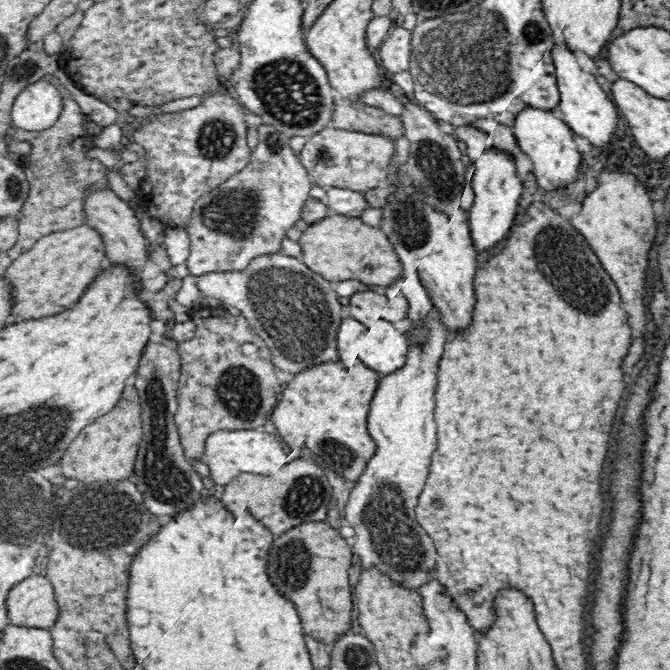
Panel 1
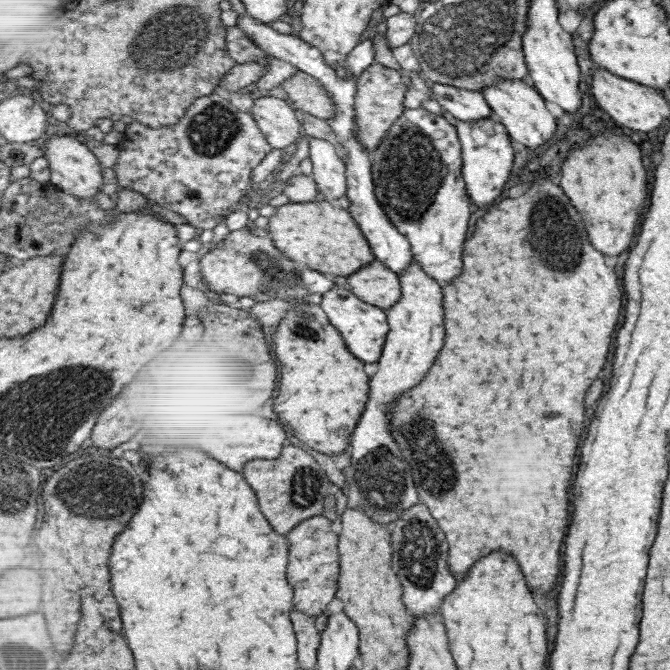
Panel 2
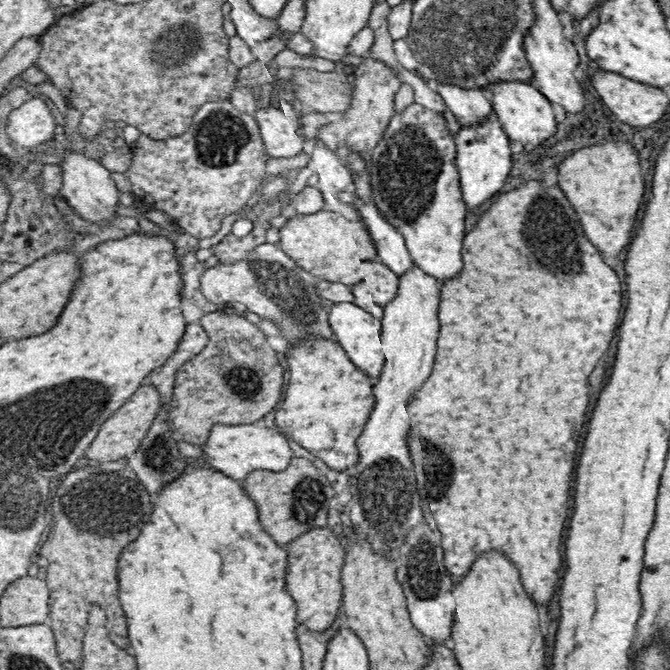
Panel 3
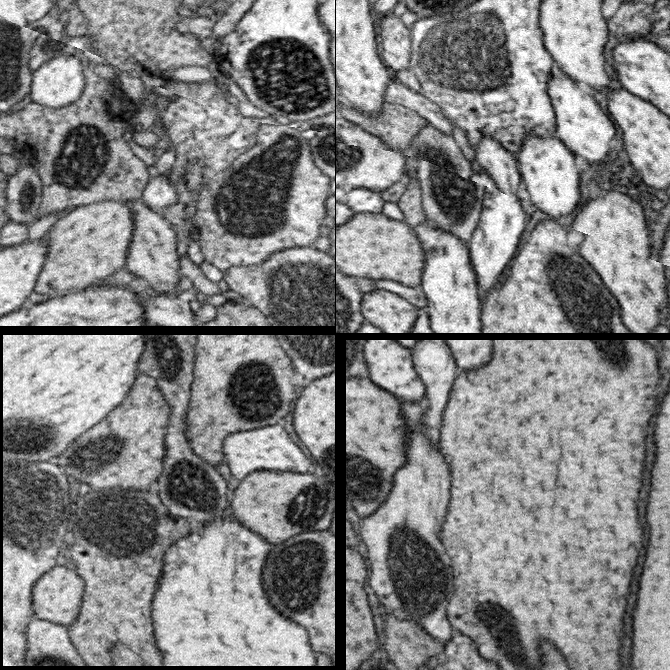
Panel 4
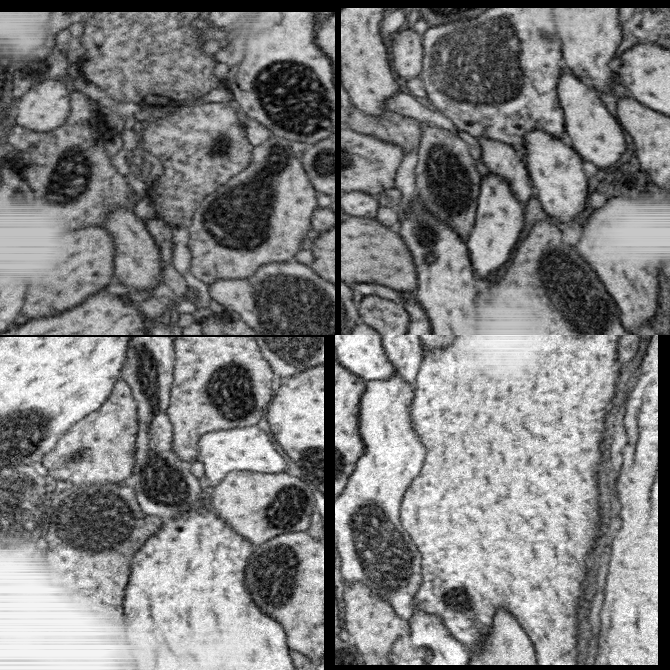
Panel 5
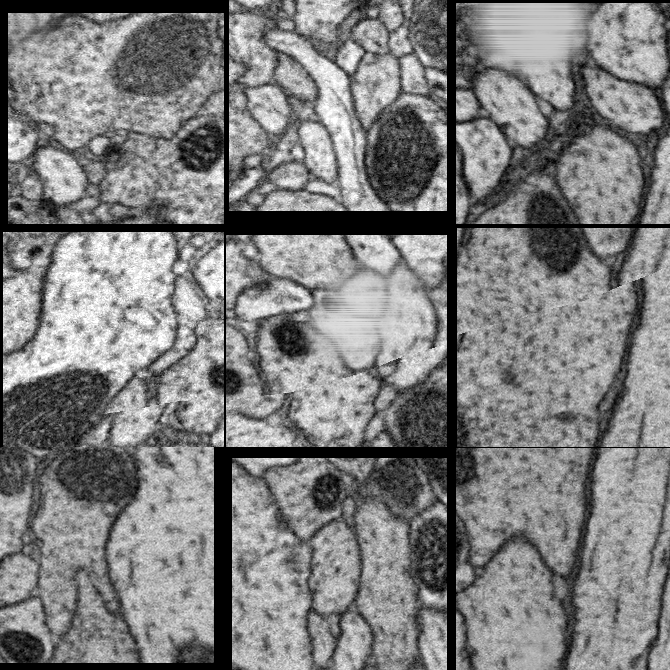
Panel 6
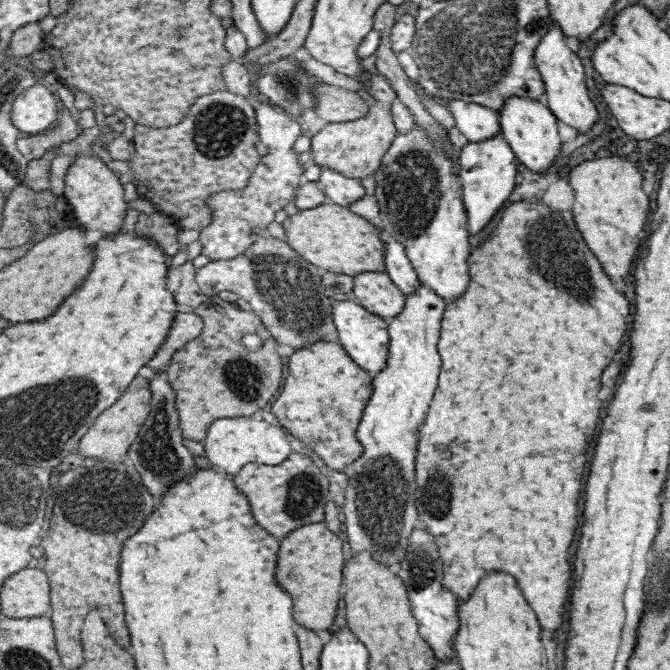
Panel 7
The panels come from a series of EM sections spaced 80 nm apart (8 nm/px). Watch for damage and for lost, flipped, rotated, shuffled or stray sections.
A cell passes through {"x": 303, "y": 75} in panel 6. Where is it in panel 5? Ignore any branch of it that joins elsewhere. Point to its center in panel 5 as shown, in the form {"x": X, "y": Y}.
{"x": 395, "y": 128}

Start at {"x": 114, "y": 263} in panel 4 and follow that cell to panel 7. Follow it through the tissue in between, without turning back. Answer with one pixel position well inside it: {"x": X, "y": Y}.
{"x": 31, "y": 289}

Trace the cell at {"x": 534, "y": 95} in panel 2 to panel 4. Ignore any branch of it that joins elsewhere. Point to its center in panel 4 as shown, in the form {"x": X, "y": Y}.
{"x": 547, "y": 168}

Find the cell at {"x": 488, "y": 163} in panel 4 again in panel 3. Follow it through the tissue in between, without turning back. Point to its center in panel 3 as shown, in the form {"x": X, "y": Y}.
{"x": 470, "y": 106}

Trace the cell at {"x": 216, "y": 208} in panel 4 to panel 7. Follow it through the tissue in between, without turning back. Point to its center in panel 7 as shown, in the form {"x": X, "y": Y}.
{"x": 242, "y": 216}

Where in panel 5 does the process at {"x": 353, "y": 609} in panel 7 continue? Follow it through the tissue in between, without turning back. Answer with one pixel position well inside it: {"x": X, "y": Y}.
{"x": 372, "y": 622}

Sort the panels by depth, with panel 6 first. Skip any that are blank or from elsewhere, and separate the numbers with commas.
6, 2, 3, 7, 1, 5, 4

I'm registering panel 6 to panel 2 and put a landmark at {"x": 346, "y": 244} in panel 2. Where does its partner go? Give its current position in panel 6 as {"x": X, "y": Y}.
{"x": 337, "y": 258}

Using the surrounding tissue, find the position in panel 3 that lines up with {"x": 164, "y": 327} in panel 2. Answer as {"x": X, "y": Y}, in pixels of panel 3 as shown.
{"x": 168, "y": 336}

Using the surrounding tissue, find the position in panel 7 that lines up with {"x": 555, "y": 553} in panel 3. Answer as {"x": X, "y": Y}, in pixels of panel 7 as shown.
{"x": 559, "y": 562}

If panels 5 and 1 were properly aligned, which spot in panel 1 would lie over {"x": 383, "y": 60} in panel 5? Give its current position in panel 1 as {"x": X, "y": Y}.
{"x": 373, "y": 60}

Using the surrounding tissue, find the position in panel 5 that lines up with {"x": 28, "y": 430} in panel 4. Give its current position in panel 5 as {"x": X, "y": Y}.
{"x": 5, "y": 433}

